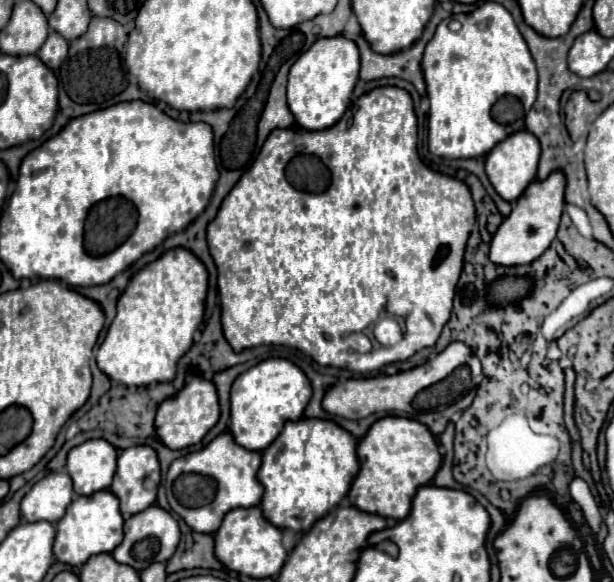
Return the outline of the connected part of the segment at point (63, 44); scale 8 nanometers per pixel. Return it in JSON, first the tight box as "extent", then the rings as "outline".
{"extent":[38,31,68,69],"outline":[[[50,31],[48,39],[44,41],[44,45],[38,51],[38,57],[50,69],[58,69],[66,55],[68,55],[68,41],[64,41],[64,37],[60,37],[56,31]]]}

